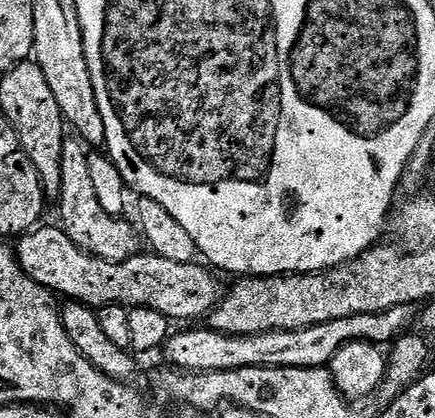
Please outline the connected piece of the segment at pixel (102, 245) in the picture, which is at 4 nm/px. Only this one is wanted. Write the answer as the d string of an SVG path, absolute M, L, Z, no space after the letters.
M68 137L62 149L62 185L60 186L59 226L63 227L70 241L78 245L87 255L105 259L111 263L121 263L141 254L142 235L135 226L127 223L127 218L111 215L98 205L98 197L94 197L94 184L90 182L89 152L79 138Z

